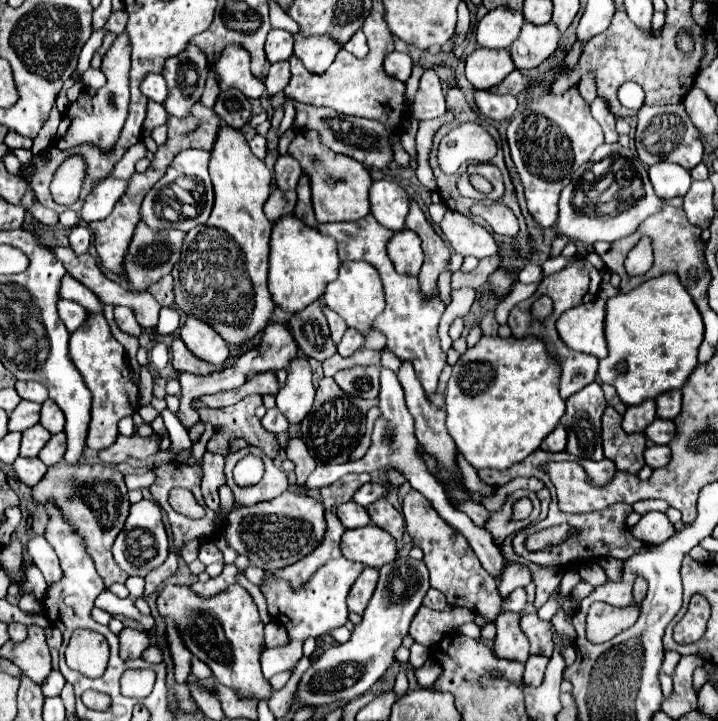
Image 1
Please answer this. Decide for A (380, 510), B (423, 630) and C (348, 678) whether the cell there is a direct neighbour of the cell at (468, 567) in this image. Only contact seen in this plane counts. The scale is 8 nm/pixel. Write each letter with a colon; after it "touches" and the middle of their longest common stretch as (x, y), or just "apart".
A: touches (403, 520)
B: touches (464, 607)
C: touches (428, 573)

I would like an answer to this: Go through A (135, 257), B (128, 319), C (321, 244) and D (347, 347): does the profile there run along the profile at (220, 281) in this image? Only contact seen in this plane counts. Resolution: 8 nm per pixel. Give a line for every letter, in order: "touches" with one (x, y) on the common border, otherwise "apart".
A: touches (180, 253)
B: apart
C: touches (268, 267)
D: apart

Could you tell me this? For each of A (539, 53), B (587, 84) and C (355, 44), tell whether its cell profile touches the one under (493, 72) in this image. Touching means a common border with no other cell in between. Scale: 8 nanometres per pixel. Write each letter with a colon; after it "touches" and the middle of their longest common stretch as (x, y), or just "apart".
A: touches (511, 58)
B: apart
C: apart

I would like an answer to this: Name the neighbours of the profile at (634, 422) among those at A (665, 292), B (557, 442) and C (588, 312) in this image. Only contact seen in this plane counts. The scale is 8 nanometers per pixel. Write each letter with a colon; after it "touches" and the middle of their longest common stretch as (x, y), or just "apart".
A: touches (642, 402)
B: apart
C: apart

